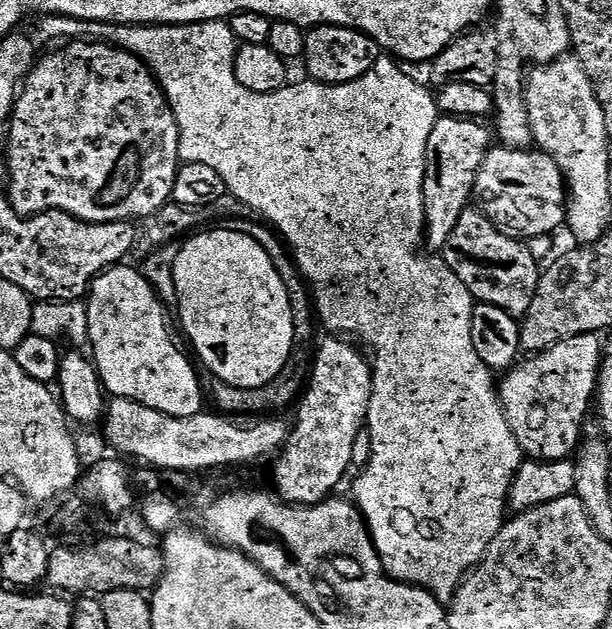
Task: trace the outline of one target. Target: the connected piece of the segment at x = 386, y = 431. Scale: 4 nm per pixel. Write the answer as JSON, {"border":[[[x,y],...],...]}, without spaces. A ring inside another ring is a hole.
{"border":[[[44,16],[39,22],[41,32],[48,38],[103,40],[120,47],[121,50],[137,54],[160,83],[178,120],[181,163],[197,162],[214,168],[214,172],[222,176],[225,191],[237,203],[245,202],[250,209],[261,214],[259,217],[265,223],[274,227],[286,243],[296,265],[300,267],[301,275],[310,282],[317,282],[316,290],[314,286],[314,310],[324,314],[324,326],[328,329],[325,331],[340,332],[340,329],[344,329],[345,335],[353,334],[348,336],[353,339],[361,338],[366,345],[372,346],[373,352],[376,353],[376,362],[374,358],[372,395],[366,419],[366,434],[372,437],[372,459],[369,460],[368,467],[361,472],[360,479],[353,484],[351,497],[363,514],[368,533],[380,554],[382,570],[388,577],[429,590],[435,598],[451,599],[466,575],[475,570],[482,560],[486,548],[490,548],[490,540],[498,536],[505,524],[504,510],[506,511],[508,490],[512,487],[512,476],[522,461],[522,451],[510,424],[504,419],[504,411],[500,408],[500,400],[494,389],[494,378],[492,382],[491,376],[488,375],[491,374],[489,367],[484,365],[478,352],[474,352],[474,344],[470,340],[470,320],[474,305],[472,294],[466,288],[466,284],[462,284],[462,280],[458,280],[458,276],[450,272],[443,257],[427,258],[416,251],[416,234],[412,231],[412,210],[419,211],[424,204],[424,156],[428,152],[430,132],[438,117],[433,91],[428,91],[418,79],[411,78],[399,61],[388,56],[380,56],[370,68],[370,72],[346,84],[327,86],[325,82],[303,80],[304,82],[298,83],[297,86],[289,84],[272,94],[250,92],[250,88],[242,88],[242,84],[238,84],[232,71],[232,61],[236,58],[238,43],[232,29],[224,20],[191,22],[185,26],[121,26],[111,22],[79,22],[76,18]]]}

